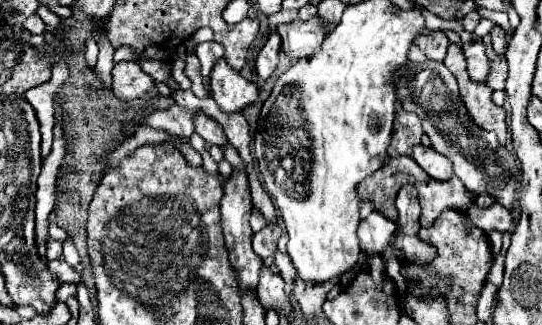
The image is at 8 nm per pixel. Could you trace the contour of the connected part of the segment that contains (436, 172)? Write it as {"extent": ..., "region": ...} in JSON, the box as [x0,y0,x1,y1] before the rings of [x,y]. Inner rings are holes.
{"extent":[412,145,452,181],"region":[[[416,145],[412,157],[432,179],[446,181],[452,177],[452,163],[444,155],[440,155],[438,151],[434,151],[432,147]]]}

